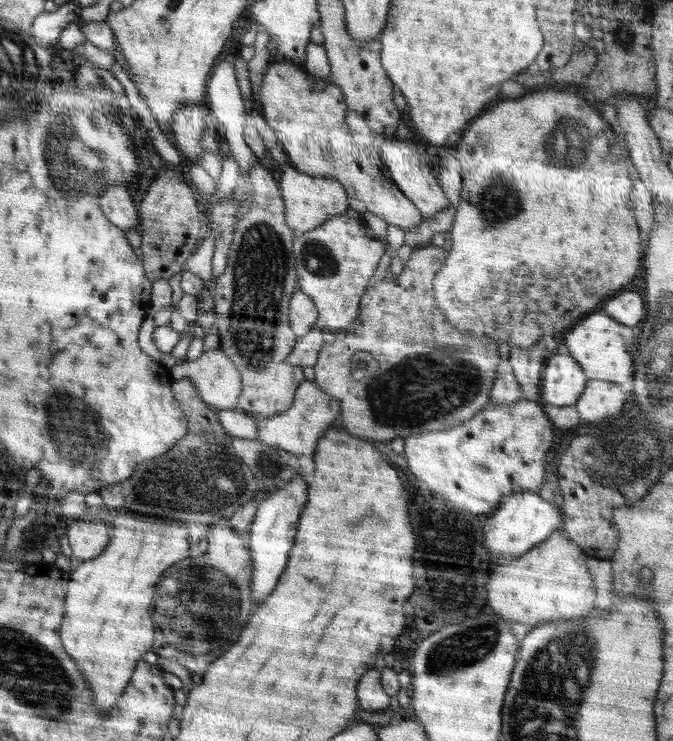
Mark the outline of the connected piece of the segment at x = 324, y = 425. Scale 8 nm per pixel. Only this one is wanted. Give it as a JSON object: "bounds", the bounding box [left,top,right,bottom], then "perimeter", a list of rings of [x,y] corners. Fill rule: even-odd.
{"bounds":[257,381,340,456],"perimeter":[[[305,381],[296,389],[295,397],[290,408],[285,412],[271,417],[260,418],[257,422],[258,440],[267,445],[276,446],[294,455],[310,456],[315,453],[317,442],[340,416],[337,406],[338,400],[329,399],[322,389],[313,381]]]}

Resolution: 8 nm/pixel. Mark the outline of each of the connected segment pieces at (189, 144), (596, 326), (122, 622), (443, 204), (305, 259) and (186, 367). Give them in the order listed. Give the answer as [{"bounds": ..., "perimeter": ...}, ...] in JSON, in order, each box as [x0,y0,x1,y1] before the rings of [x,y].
[{"bounds":[172,104,209,165],"perimeter":[[[201,104],[194,108],[176,110],[173,116],[172,131],[174,131],[175,144],[192,165],[198,164],[205,153],[200,144],[202,144],[203,132],[209,129],[208,113],[208,107]]]},{"bounds":[564,312,636,387],"perimeter":[[[596,312],[586,316],[568,330],[564,343],[568,347],[569,355],[580,363],[584,374],[594,380],[616,382],[627,387],[634,374],[634,358],[632,358],[632,344],[636,340],[634,328],[628,328],[606,313]]]},{"bounds":[60,512,190,712],"perimeter":[[[118,512],[113,523],[114,530],[110,530],[110,542],[104,554],[83,561],[66,576],[70,584],[65,594],[64,622],[60,630],[66,652],[78,662],[82,674],[90,682],[94,706],[102,712],[114,706],[134,666],[151,651],[155,630],[148,608],[154,598],[154,588],[168,566],[188,556],[190,542],[188,529],[172,518],[168,524],[156,524],[142,520],[134,512]]]},{"bounds":[380,140,450,217],"perimeter":[[[383,140],[380,142],[380,160],[388,168],[392,180],[402,191],[408,200],[423,214],[424,217],[435,215],[437,212],[450,206],[448,197],[440,188],[436,179],[436,166],[428,166],[428,162],[423,161],[412,145],[398,140]]]},{"bounds":[293,215,386,333],"perimeter":[[[336,215],[293,241],[298,289],[310,296],[317,306],[316,326],[323,331],[334,333],[340,328],[348,331],[354,318],[359,316],[362,295],[386,252],[383,242],[372,231],[361,218]]]},{"bounds":[174,350,242,410],"perimeter":[[[223,350],[202,351],[194,361],[182,363],[174,370],[179,378],[189,378],[201,399],[219,410],[238,410],[242,380],[238,369]]]}]

